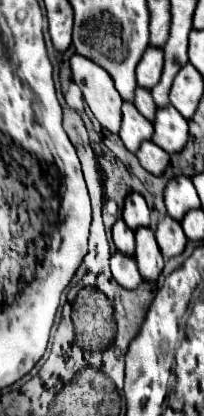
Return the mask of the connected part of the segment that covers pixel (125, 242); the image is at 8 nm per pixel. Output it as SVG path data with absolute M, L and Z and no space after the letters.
M118 219L114 223L112 239L114 239L114 245L120 253L124 253L128 257L134 257L134 231L130 231L122 219Z

